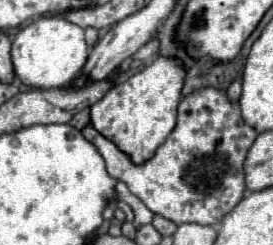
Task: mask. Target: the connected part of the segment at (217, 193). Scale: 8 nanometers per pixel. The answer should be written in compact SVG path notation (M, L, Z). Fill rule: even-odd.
M200 89L190 93L188 97L184 97L180 101L178 107L178 121L174 131L170 133L170 137L158 147L156 155L146 161L144 165L132 165L128 159L118 157L114 159L114 153L120 153L116 149L116 145L108 139L104 139L100 133L96 133L90 125L82 131L82 135L100 151L100 155L106 161L106 171L108 175L112 175L114 179L120 179L128 185L128 189L138 195L142 199L142 203L156 215L162 215L170 221L174 221L176 225L182 223L200 223L200 225L216 225L226 213L230 213L238 201L242 199L244 193L244 157L250 149L250 145L256 139L256 131L252 127L248 127L242 117L240 117L240 105L238 103L230 103L226 97L226 91L218 91L218 89Z

